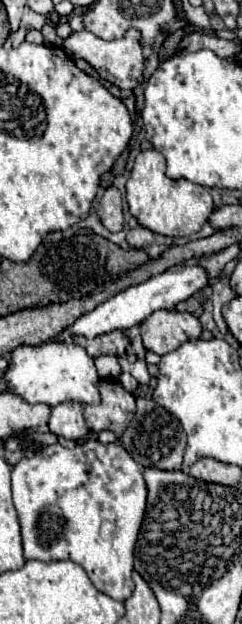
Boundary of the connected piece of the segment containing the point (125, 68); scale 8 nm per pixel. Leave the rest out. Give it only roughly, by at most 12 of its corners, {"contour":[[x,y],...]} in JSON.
{"contour":[[137,30],[103,42],[73,32],[63,50],[121,90],[143,82]]}

